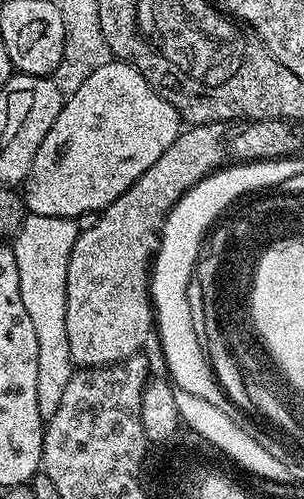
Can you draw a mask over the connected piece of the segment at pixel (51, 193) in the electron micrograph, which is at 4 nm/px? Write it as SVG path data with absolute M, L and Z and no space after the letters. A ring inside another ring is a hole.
M117 58L111 59L109 63L93 70L92 74L85 79L84 84L80 86L80 90L65 97L56 122L52 122L52 130L48 130L44 142L40 142L40 150L36 150L36 158L32 158L32 166L20 188L22 203L26 205L27 213L32 216L44 214L45 216L76 218L85 212L101 212L113 200L120 198L120 194L124 194L124 190L128 190L128 186L132 186L132 182L136 182L136 178L140 178L140 174L144 174L144 170L148 170L148 166L152 166L152 162L156 162L156 158L160 158L160 154L164 154L164 150L168 150L168 146L172 146L172 142L178 137L183 124L184 121L178 111L164 98L160 98L160 94L156 94L156 90L152 90L152 86L134 69L133 64L128 64Z

